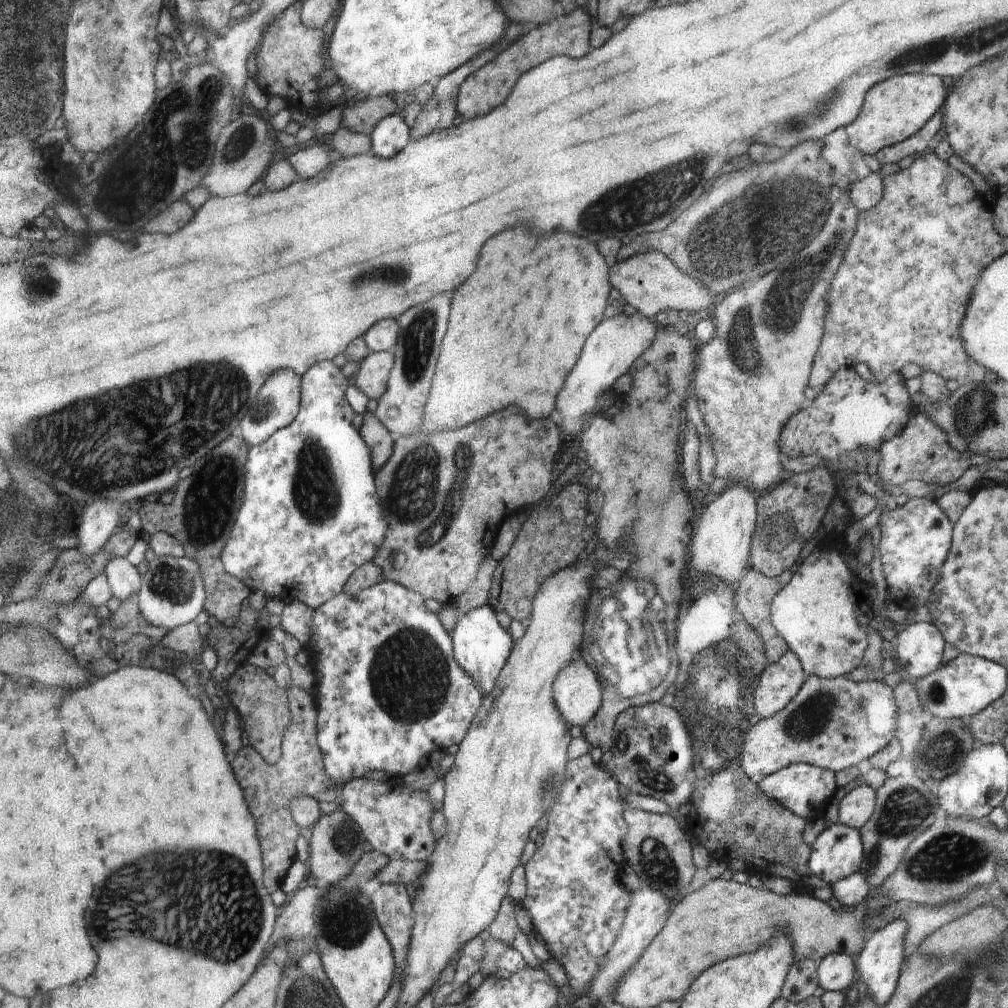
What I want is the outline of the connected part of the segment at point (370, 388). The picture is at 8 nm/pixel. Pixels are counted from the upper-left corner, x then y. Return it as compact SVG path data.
M392 350L371 351L361 362L359 372L354 376L357 386L370 399L380 399L388 390L390 371L393 370Z

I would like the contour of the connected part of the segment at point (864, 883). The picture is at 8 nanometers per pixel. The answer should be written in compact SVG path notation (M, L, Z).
M856 871L853 875L832 885L832 902L838 907L852 910L853 906L860 904L868 896L869 886L868 878L862 872Z

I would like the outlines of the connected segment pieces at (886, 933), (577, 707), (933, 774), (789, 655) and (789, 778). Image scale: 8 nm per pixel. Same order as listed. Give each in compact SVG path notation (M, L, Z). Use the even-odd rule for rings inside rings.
M892 919L874 930L861 947L855 967L860 974L860 980L866 984L866 992L862 996L868 996L878 1006L886 1004L895 994L894 988L896 988L896 982L899 982L898 974L904 960L904 943L908 930L909 924L904 919Z
M584 660L570 663L557 674L553 696L571 726L583 728L597 714L603 699L600 685L599 678Z
M932 717L930 722L924 724L920 742L916 747L916 755L923 766L922 777L931 778L932 781L940 782L947 776L955 773L966 755L977 745L971 734L970 723L967 718L941 719Z
M786 651L777 663L761 672L755 692L755 713L765 719L784 709L798 694L808 675L797 653Z
M794 763L765 777L766 780L761 780L757 783L759 789L770 800L776 800L795 815L807 821L816 820L818 816L824 817L828 800L834 796L834 790L836 790L834 771L808 763Z

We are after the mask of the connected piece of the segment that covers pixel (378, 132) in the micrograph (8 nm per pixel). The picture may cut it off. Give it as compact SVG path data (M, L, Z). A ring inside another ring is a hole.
M402 113L384 117L371 134L372 155L383 159L397 155L408 144L410 132L402 120Z

